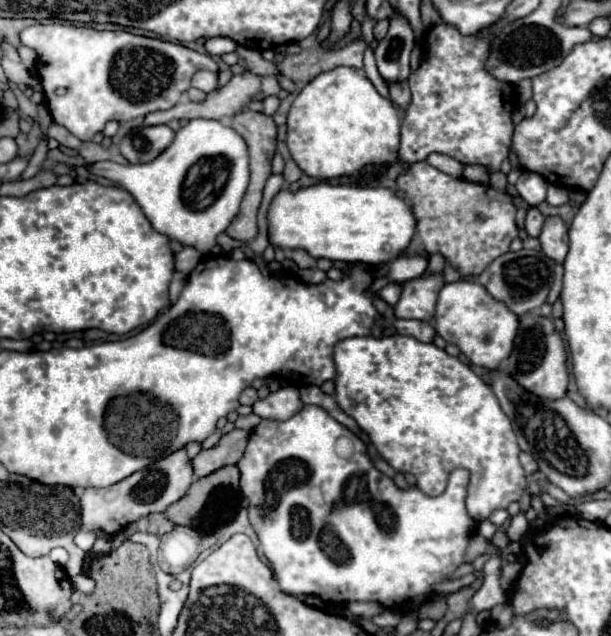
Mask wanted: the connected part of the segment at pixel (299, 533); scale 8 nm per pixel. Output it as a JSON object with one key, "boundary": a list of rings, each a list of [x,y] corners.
{"boundary":[[[305,406],[303,410],[299,410],[299,414],[291,416],[285,422],[261,420],[261,424],[251,432],[247,448],[245,448],[245,454],[237,462],[237,468],[241,472],[239,486],[241,486],[243,496],[251,504],[247,508],[249,510],[249,522],[251,522],[255,534],[257,534],[257,538],[261,542],[265,558],[269,560],[269,564],[273,568],[275,582],[277,582],[279,590],[283,590],[285,594],[291,594],[291,596],[303,596],[303,594],[305,596],[317,596],[317,598],[321,598],[325,602],[341,602],[341,600],[343,602],[379,602],[385,608],[395,604],[393,610],[401,610],[401,608],[407,606],[403,602],[411,602],[415,596],[429,596],[433,592],[435,584],[451,578],[451,574],[463,564],[467,544],[471,540],[473,530],[477,528],[477,522],[469,516],[469,512],[465,508],[467,486],[469,486],[469,470],[465,470],[465,468],[451,470],[451,474],[447,478],[445,492],[439,494],[439,496],[431,496],[429,498],[417,486],[411,486],[411,488],[405,488],[405,490],[397,488],[395,482],[387,474],[381,474],[379,470],[375,470],[375,466],[371,470],[371,464],[369,464],[367,459],[370,459],[367,453],[367,446],[349,428],[341,426],[337,420],[333,420],[319,406]]]}

